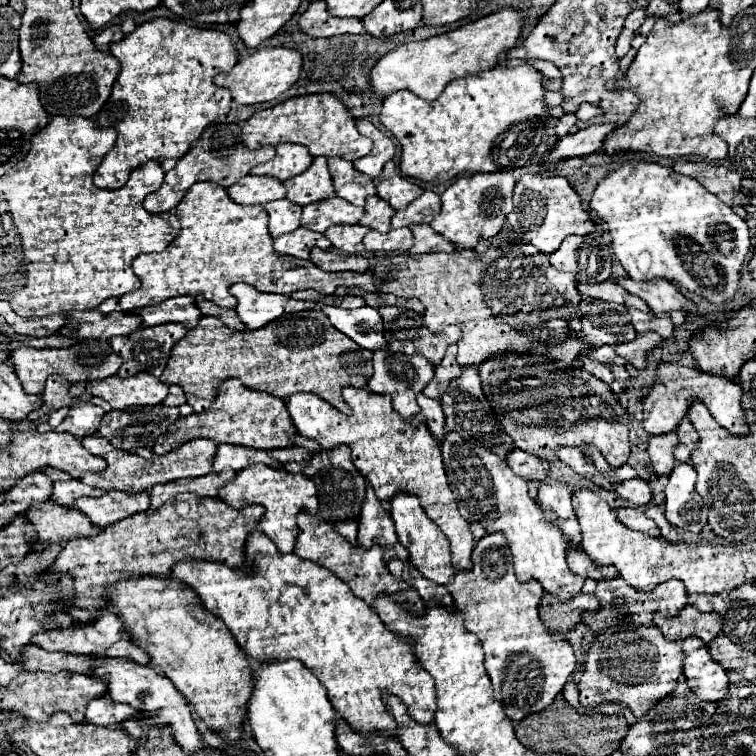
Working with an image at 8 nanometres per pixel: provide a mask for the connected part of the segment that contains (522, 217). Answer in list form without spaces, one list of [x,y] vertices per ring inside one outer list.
[[[525,174],[513,194],[513,212],[507,216],[511,228],[521,234],[521,242],[533,244],[543,254],[553,254],[559,250],[561,242],[569,234],[591,234],[595,222],[589,218],[589,212],[583,210],[579,194],[569,186],[563,176],[545,176],[545,174]]]

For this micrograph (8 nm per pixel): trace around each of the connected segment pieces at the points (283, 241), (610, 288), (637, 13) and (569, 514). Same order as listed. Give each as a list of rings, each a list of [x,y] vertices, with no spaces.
[[[295,230],[293,234],[283,234],[275,240],[275,250],[279,254],[287,254],[287,256],[295,256],[295,258],[303,258],[309,260],[311,248],[321,248],[321,250],[329,250],[331,242],[325,238],[325,234],[311,234],[311,230]]]
[[[607,280],[601,284],[579,284],[579,292],[581,292],[581,296],[589,296],[595,300],[607,300],[607,302],[615,302],[615,304],[623,304],[623,306],[635,306],[643,312],[649,312],[647,304],[641,298],[631,296],[615,280]]]
[[[644,9],[634,10],[625,19],[624,27],[634,32],[638,31],[639,27],[643,23],[645,16],[646,14]]]
[[[539,482],[539,496],[537,502],[541,504],[541,508],[549,508],[555,514],[555,522],[563,522],[575,516],[573,506],[571,506],[571,494],[573,490],[569,490],[565,484],[547,484],[547,482]]]

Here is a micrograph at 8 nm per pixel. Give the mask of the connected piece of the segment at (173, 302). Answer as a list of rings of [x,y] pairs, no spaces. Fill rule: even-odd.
[[[191,296],[171,298],[159,306],[147,306],[147,310],[135,310],[143,318],[145,326],[159,326],[167,322],[179,322],[187,328],[195,328],[197,322],[203,318],[201,310],[197,308],[197,300]]]

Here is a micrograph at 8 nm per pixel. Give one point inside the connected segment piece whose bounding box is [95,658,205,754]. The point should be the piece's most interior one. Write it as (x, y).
(141, 687)

